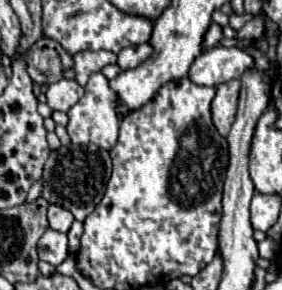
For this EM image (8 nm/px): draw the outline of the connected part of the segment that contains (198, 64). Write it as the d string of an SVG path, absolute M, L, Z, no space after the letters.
M213 47L195 57L189 67L189 79L195 85L221 85L239 79L245 69L253 67L253 57L237 47Z

